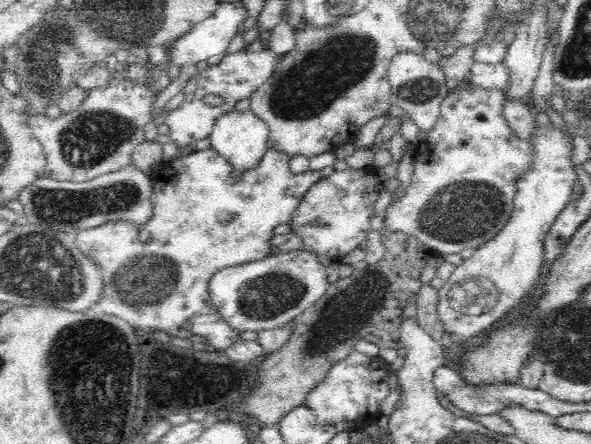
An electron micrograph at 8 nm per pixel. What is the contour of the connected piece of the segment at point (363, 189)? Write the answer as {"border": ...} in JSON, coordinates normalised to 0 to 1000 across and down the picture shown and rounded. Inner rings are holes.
{"border":[[[591,374],[579,385],[567,383],[514,432],[487,505],[489,518],[514,545],[519,565],[533,568],[550,588],[560,588],[591,572],[616,541],[621,523],[628,518],[624,495],[633,482],[635,455],[641,446],[635,432],[635,414],[626,403],[624,383]]]}

